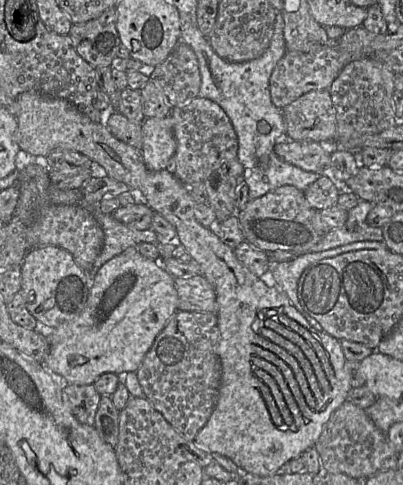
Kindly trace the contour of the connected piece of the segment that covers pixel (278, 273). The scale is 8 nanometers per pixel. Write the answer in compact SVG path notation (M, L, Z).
M384 241L355 242L326 251L307 252L304 254L300 254L290 261L277 263L272 263L270 261L270 269L268 271L271 272L274 280L276 281L275 287L279 288L288 297L291 304L305 318L309 325L317 331L322 331L323 329L321 325L303 310L299 302L299 298L297 295L298 283L303 271L312 263L320 261L322 259L332 258L340 254L352 251L380 248L387 248Z

